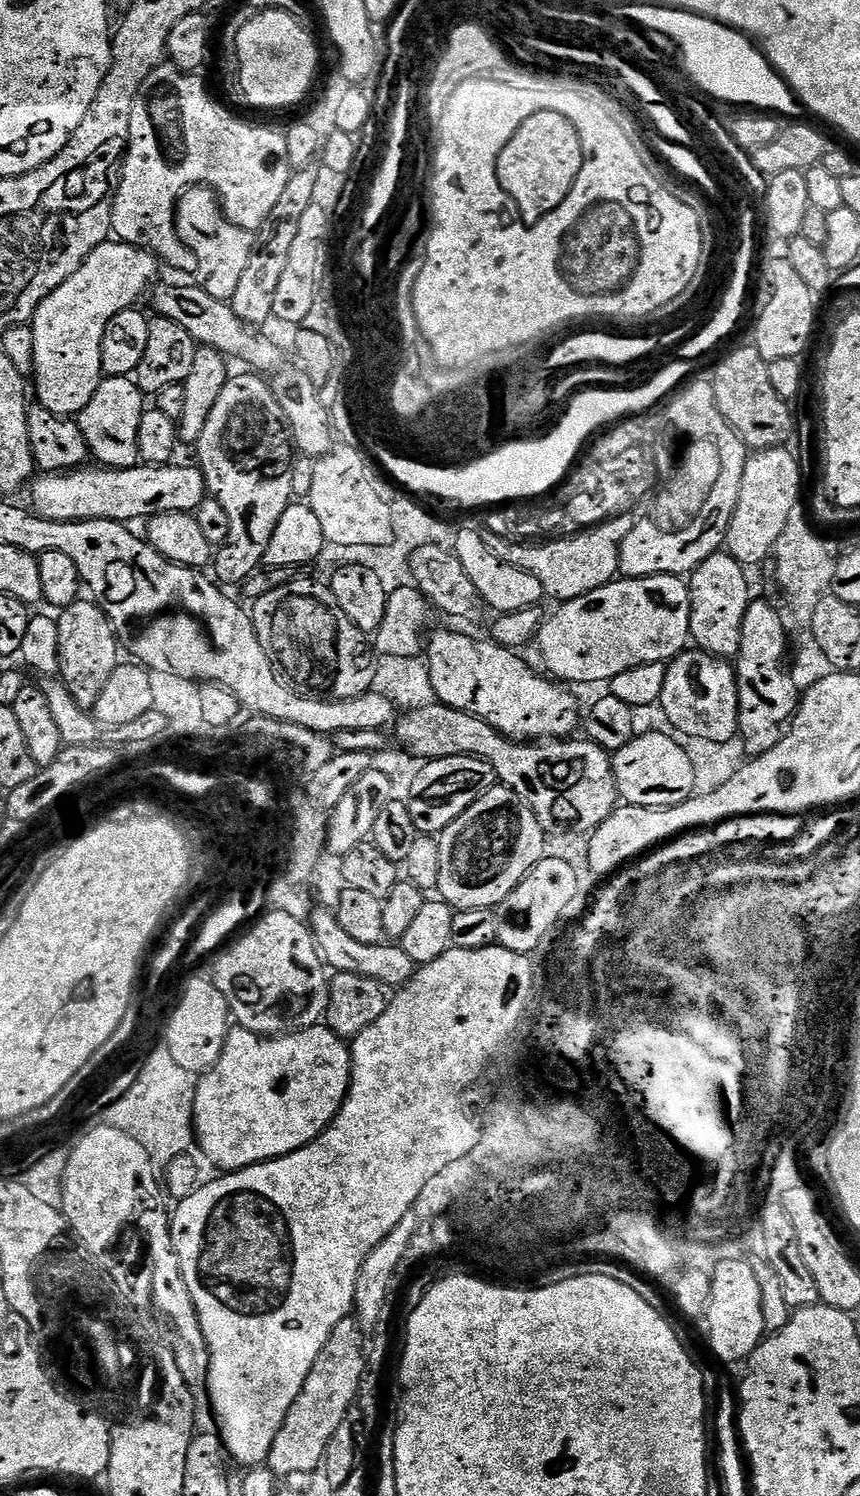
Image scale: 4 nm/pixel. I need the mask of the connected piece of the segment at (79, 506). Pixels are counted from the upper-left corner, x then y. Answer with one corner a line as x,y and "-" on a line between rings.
173,462
163,466
137,466
135,468
118,468
109,470
103,466
87,470
73,470
67,474
44,474
31,485
32,504
35,515
43,520
132,520
147,521
153,516
170,514
171,512
195,513
200,503
209,495
208,484
204,481
204,473
199,467
179,468
179,463

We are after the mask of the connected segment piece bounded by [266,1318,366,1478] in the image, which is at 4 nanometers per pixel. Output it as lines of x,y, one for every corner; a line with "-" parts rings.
352,1318
338,1322
338,1326
334,1326
334,1334
330,1334
326,1346
322,1346
322,1354
318,1354
318,1362
314,1362
294,1406
290,1406
286,1414
286,1422
282,1430
278,1430
274,1438
274,1446
270,1446
266,1467
276,1478
296,1476
299,1472
312,1472
315,1468
317,1471
321,1467
330,1438
334,1438
338,1426
342,1426
342,1422
348,1419
360,1394
360,1383
366,1363
366,1336
364,1340
363,1335
365,1336
365,1333
359,1323

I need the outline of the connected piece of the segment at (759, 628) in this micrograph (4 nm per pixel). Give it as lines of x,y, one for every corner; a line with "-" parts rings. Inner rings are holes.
753,599
746,610
746,618
742,618
742,646
740,647
740,653
734,658
737,678
736,685
740,691
740,731
738,733
738,740
739,743
744,743
745,750
749,752
747,755
752,758
766,754
770,750
774,750
774,746
778,746
778,742
782,739
784,733
788,731
792,722
792,717
795,716
797,707
802,699
801,689
794,686
791,675
786,671
786,660
784,664
784,651
788,648
788,632
784,629
784,624
786,625
786,620
782,615
781,609
779,612
774,605
767,604
764,600

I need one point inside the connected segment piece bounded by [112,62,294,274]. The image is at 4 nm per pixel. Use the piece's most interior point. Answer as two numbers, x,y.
178,131

